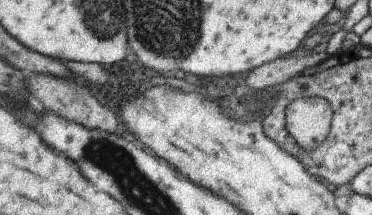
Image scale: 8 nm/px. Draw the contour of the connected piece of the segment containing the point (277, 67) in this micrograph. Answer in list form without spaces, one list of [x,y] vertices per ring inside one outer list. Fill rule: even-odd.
[[[313,53],[305,57],[289,56],[286,59],[276,59],[266,63],[257,69],[250,71],[245,79],[246,84],[252,89],[269,90],[274,86],[279,86],[285,82],[298,77],[305,70],[316,67],[328,59],[328,53]]]

